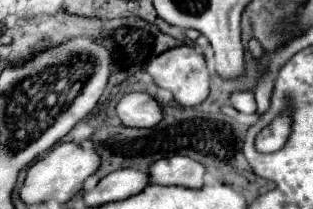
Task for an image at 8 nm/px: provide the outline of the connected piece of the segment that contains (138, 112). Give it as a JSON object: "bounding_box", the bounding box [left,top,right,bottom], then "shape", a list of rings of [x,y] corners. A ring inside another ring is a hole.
{"bounding_box":[117,93,161,127],"shape":[[[129,93],[117,103],[117,117],[125,127],[153,127],[161,115],[159,103],[147,93]]]}

